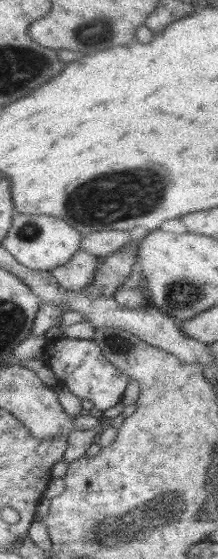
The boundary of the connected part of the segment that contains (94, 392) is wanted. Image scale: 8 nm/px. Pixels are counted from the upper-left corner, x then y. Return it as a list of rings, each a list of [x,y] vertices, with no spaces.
[[[60,337],[50,341],[44,355],[46,363],[59,381],[81,400],[88,399],[103,412],[121,402],[130,377],[102,355],[100,347],[93,339]]]

